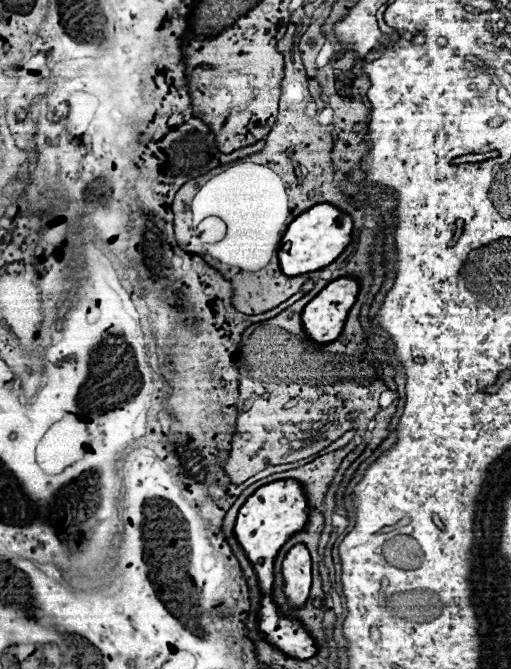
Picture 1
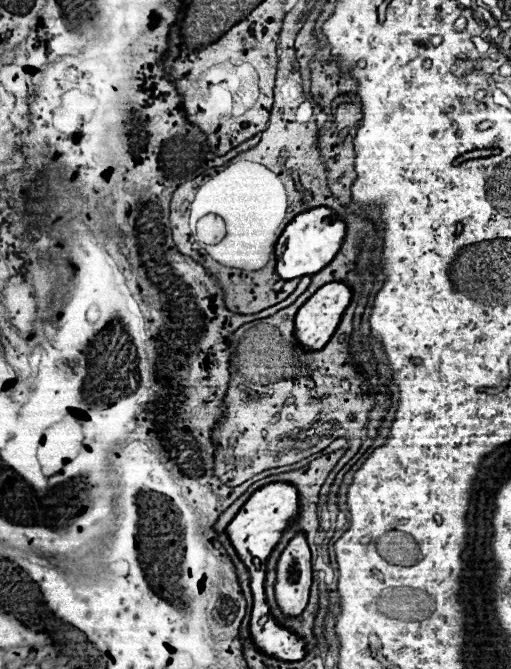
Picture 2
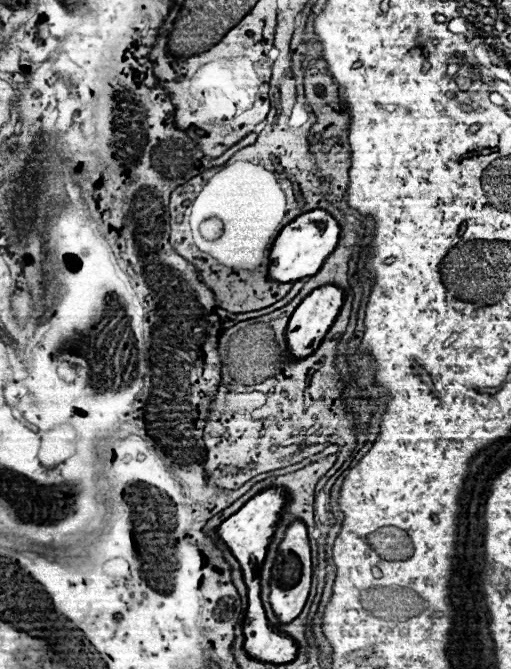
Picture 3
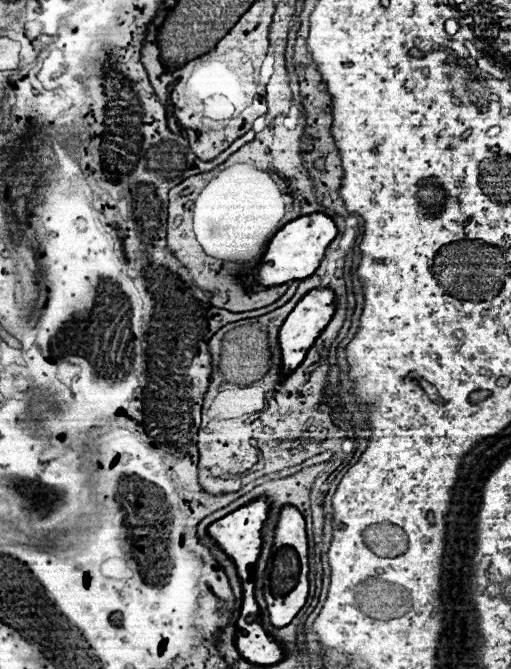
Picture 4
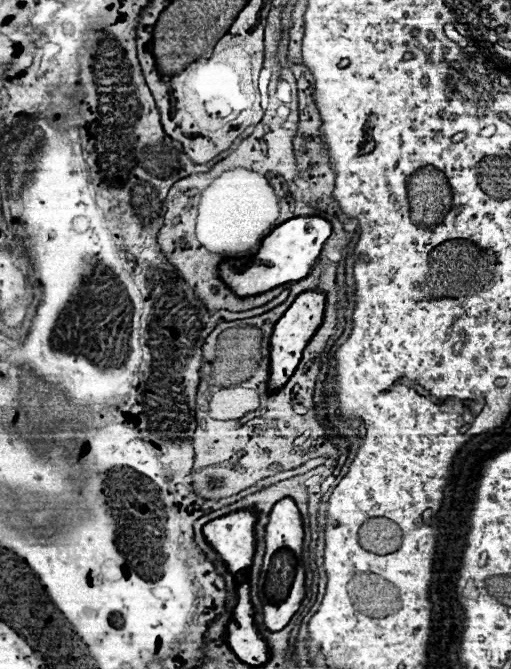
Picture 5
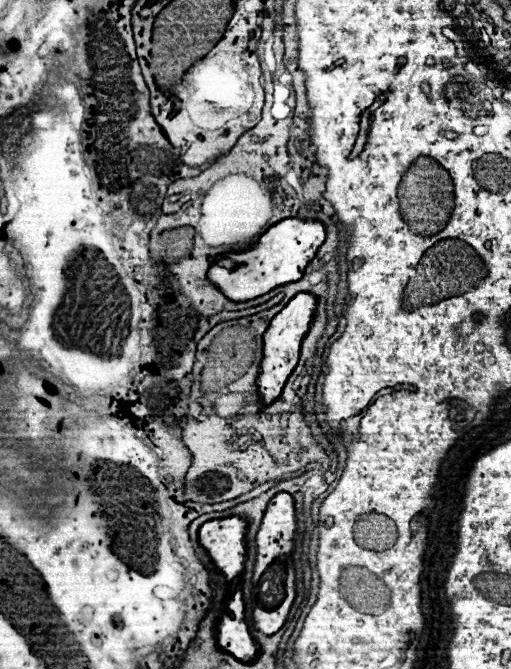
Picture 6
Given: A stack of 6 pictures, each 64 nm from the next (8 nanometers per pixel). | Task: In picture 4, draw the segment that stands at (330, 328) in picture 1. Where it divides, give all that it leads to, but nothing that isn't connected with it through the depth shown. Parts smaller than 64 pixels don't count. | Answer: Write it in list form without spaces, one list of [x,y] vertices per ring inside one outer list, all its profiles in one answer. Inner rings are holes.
[[[316,288],[312,292],[308,292],[298,304],[296,308],[288,314],[286,322],[280,328],[280,348],[282,348],[282,372],[292,372],[294,368],[300,366],[300,362],[304,360],[306,352],[312,348],[312,344],[316,342],[316,336],[322,334],[322,330],[328,326],[330,318],[334,316],[336,310],[336,296],[332,288]]]

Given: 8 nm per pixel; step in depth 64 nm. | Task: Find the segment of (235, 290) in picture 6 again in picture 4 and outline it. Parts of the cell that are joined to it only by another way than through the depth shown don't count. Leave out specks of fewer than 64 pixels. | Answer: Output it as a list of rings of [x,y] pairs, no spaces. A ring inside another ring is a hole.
[[[322,212],[306,214],[306,216],[300,216],[300,218],[284,224],[284,228],[280,228],[276,232],[276,236],[270,240],[268,250],[262,256],[258,270],[250,278],[244,278],[244,282],[246,284],[256,282],[260,286],[280,286],[280,284],[286,284],[292,280],[304,280],[304,278],[312,276],[316,272],[316,268],[320,266],[326,248],[336,238],[336,234],[338,234],[338,228],[336,228],[334,220]]]

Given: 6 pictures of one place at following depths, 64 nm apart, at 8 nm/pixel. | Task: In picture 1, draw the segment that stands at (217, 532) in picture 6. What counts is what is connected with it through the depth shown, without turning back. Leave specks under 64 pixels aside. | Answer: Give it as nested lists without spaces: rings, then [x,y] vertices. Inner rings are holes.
[[[278,480],[278,482],[266,484],[266,486],[262,486],[262,488],[258,488],[258,490],[244,502],[244,506],[240,508],[238,520],[236,520],[236,526],[234,526],[234,532],[236,532],[236,538],[238,538],[240,546],[246,550],[250,562],[252,562],[254,568],[256,568],[256,574],[262,593],[258,614],[260,614],[260,610],[278,610],[278,618],[281,618],[281,613],[277,605],[275,605],[274,599],[267,599],[271,595],[273,588],[274,560],[276,560],[280,548],[290,540],[290,536],[294,536],[296,532],[300,532],[300,530],[306,528],[306,524],[308,524],[308,514],[310,514],[310,508],[308,508],[308,502],[306,502],[306,490],[304,490],[304,486],[302,486],[300,482],[296,482],[296,480],[292,480],[292,484],[290,484],[290,480]]]

